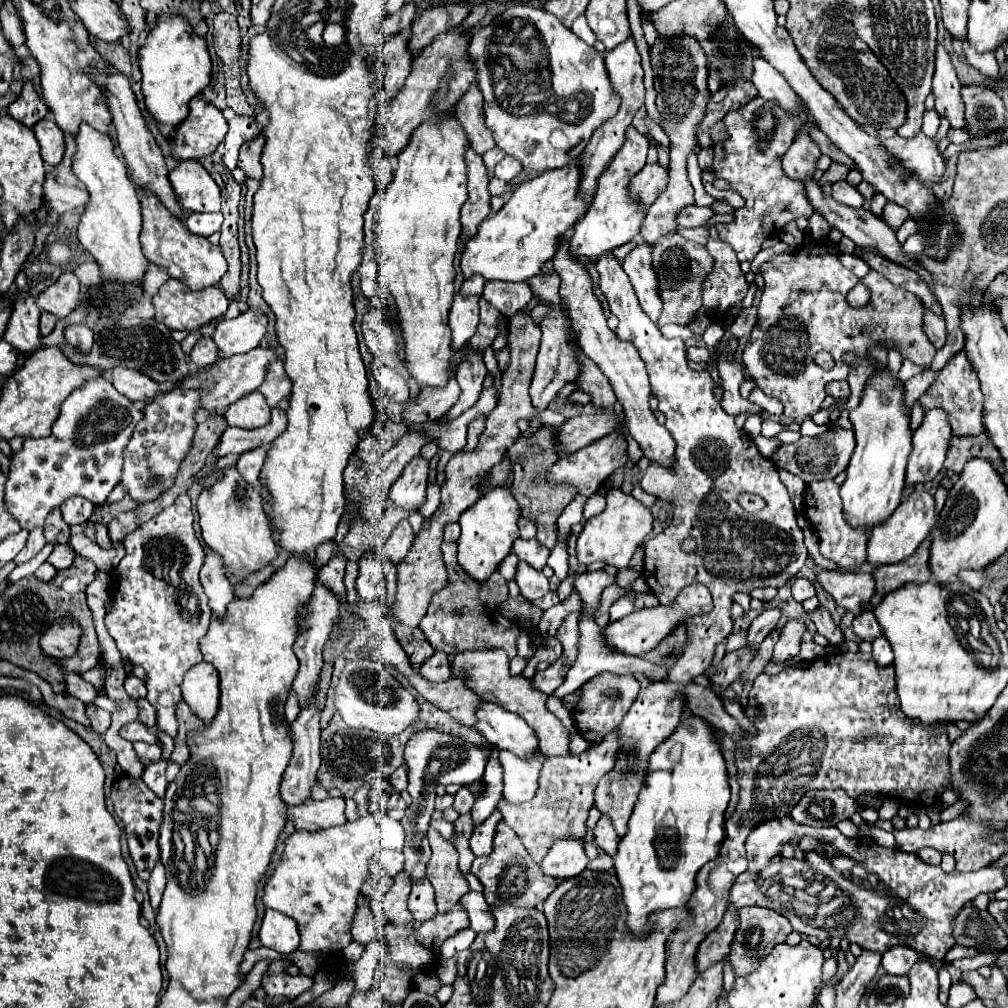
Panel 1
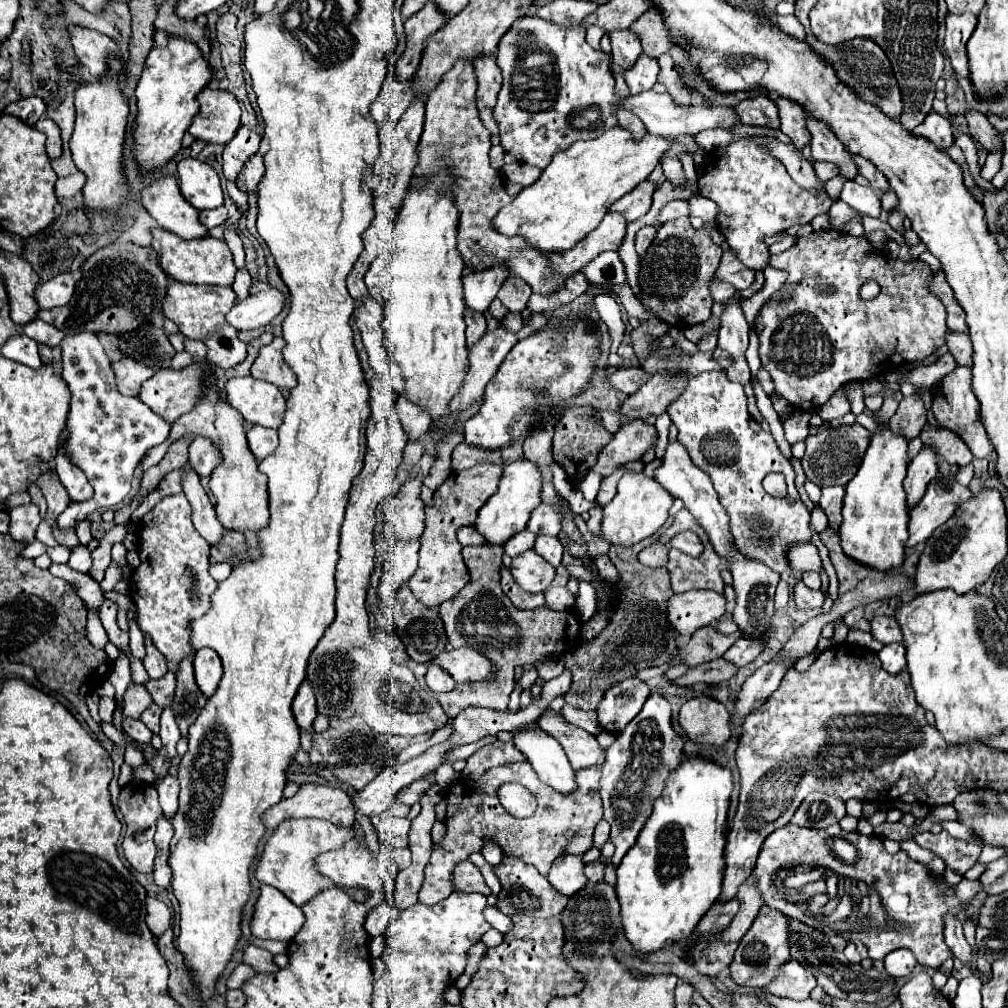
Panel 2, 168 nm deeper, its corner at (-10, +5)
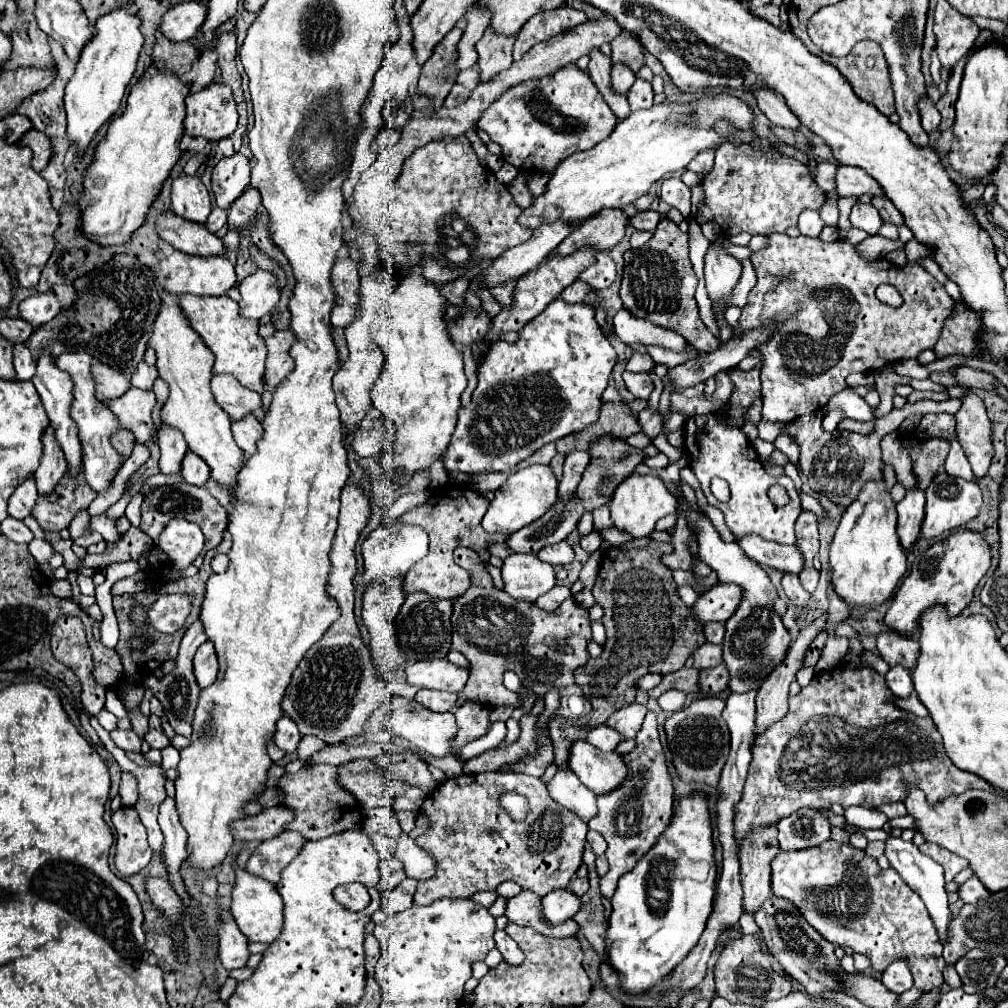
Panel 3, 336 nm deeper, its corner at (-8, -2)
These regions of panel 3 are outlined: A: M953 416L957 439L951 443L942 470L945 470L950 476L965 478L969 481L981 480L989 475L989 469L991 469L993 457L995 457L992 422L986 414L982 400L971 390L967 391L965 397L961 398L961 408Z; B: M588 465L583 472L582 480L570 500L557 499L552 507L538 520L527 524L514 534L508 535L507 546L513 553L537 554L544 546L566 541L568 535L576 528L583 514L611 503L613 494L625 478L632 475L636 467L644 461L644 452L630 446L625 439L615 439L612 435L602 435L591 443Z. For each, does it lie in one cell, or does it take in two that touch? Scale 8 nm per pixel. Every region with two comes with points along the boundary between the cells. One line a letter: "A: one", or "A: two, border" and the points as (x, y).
A: two, border (957, 438), (967, 459), (975, 479)
B: one

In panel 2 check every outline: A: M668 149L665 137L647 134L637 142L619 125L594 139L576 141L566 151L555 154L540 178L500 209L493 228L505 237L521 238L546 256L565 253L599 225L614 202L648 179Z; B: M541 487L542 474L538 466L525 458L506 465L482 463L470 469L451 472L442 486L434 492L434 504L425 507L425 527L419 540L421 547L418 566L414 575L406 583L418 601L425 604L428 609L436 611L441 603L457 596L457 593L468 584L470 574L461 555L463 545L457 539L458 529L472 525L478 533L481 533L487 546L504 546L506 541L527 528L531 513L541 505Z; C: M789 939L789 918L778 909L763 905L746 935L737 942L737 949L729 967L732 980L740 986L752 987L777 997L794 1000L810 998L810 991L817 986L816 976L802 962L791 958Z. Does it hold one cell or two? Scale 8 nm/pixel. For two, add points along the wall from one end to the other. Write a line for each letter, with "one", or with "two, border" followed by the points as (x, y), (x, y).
A: one
B: two, border (504, 465), (497, 489), (477, 511), (474, 525)
C: two, border (791, 958), (776, 969), (776, 976), (763, 990)

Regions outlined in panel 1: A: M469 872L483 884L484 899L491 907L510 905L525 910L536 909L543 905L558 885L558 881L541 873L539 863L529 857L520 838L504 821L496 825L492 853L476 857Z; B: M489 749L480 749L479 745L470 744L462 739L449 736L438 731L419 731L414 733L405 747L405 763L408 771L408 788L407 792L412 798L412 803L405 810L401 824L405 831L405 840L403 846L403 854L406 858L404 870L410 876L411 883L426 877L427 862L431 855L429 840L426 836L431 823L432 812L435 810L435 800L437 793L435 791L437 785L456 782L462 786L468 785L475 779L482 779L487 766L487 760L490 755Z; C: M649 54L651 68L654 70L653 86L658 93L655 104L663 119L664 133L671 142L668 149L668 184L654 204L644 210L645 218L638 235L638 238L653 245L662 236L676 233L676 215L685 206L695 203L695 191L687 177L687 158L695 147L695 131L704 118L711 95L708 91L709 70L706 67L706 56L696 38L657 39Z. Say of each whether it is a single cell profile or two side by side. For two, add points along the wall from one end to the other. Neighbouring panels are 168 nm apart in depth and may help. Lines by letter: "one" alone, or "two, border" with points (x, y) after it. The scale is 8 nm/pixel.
A: one
B: one
C: one

